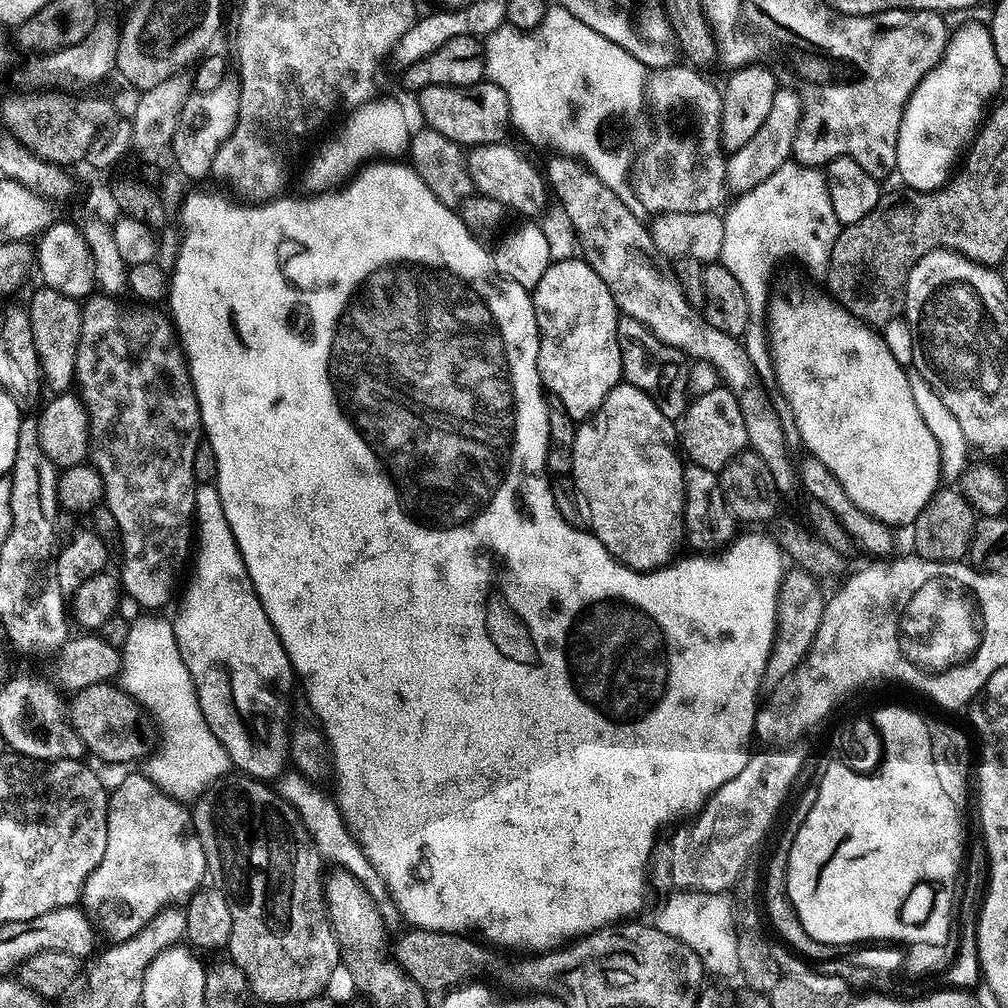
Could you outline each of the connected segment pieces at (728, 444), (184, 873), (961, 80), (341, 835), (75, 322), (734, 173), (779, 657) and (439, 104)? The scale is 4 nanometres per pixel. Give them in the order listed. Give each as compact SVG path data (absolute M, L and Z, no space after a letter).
M727 386L710 390L710 394L702 394L689 403L678 424L678 444L691 463L706 466L706 470L717 474L739 452L749 447L746 423L739 409L738 398Z
M147 775L128 776L116 789L111 789L106 822L106 854L102 854L102 862L98 862L84 884L82 908L103 931L104 928L108 931L109 941L125 940L138 934L138 930L142 930L142 926L146 926L160 912L183 905L205 883L207 871L206 854L196 831L192 829L189 809L163 792Z
M987 23L964 24L949 35L944 57L938 66L934 66L934 70L930 70L930 74L926 74L926 78L922 78L922 82L918 82L902 114L896 172L904 179L905 189L933 192L952 179L953 165L971 145L985 119L984 107L1004 76L1006 70L994 54L992 33Z
M293 774L288 780L288 785L282 788L282 795L300 815L300 821L306 826L308 837L312 839L312 845L320 851L321 861L337 864L349 877L352 877L366 890L373 903L376 904L380 917L384 919L384 927L394 929L396 923L401 923L402 917L386 882L378 874L374 866L366 858L366 854L360 848L360 843L352 836L352 831L346 826L337 803L330 799L320 790L313 781L305 780L299 774Z
M40 286L40 289L32 296L32 301L26 304L26 311L30 318L30 326L34 334L36 354L40 358L40 369L46 384L53 388L53 393L64 393L73 387L76 378L76 359L78 358L78 342L82 334L82 304L77 297L67 296L58 290L47 286Z
M777 87L774 94L774 106L770 106L770 114L766 114L766 122L762 122L762 127L755 132L754 138L750 138L750 142L735 149L727 157L728 182L733 189L753 188L758 182L762 182L770 174L774 174L774 170L778 170L778 166L789 163L803 109L804 104L800 101L800 93L795 87Z
M792 566L785 571L776 607L776 641L772 644L772 657L768 659L769 677L787 677L810 650L814 634L818 634L818 622L822 622L824 613L826 592L823 590L820 581L806 570Z
M481 82L470 86L426 86L419 89L420 112L424 115L423 123L446 134L455 144L475 146L478 144L498 144L510 132L512 115L506 94L496 84Z

